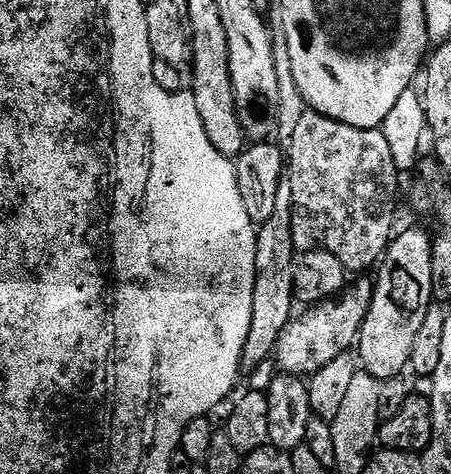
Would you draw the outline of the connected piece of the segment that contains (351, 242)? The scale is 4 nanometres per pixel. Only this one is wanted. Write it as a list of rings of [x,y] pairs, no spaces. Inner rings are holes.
[[[305,110],[286,147],[286,178],[290,181],[292,233],[297,252],[322,250],[334,253],[348,273],[375,268],[383,260],[388,244],[394,238],[396,190],[402,179],[383,130],[358,129],[319,115],[317,111]]]

